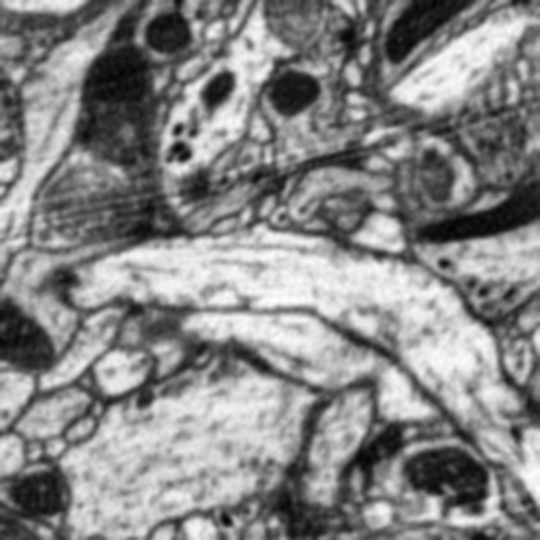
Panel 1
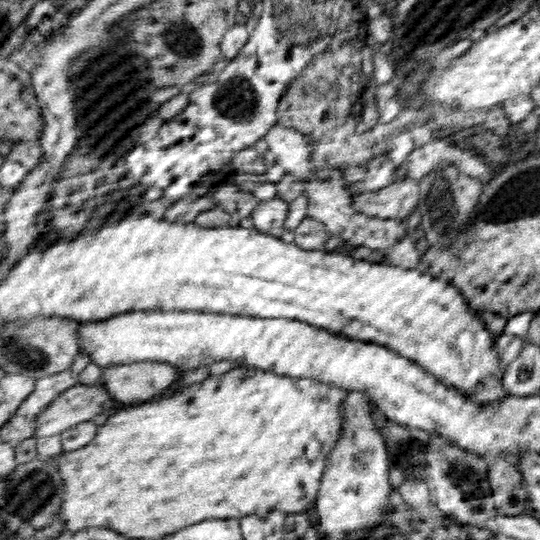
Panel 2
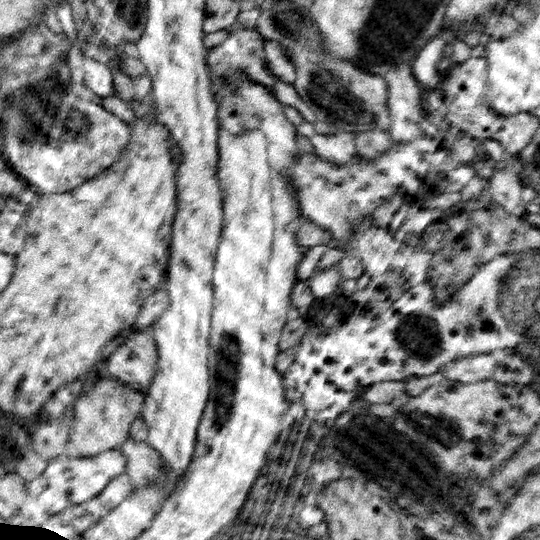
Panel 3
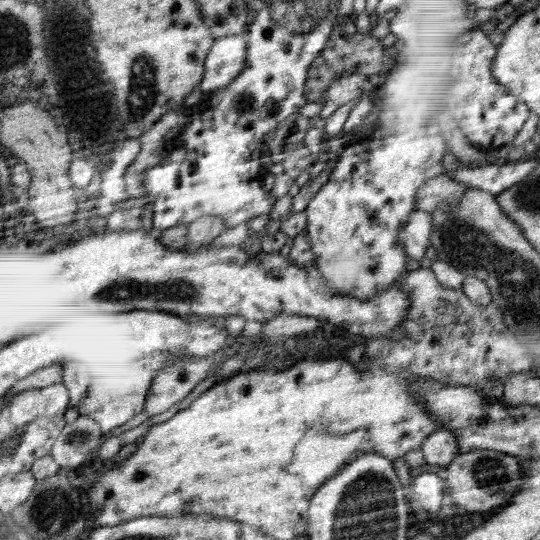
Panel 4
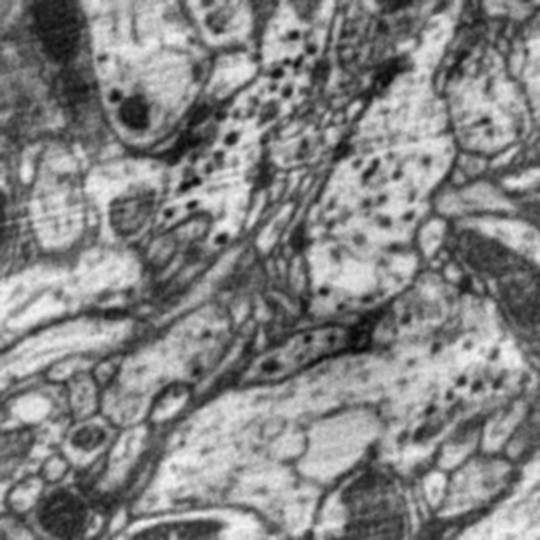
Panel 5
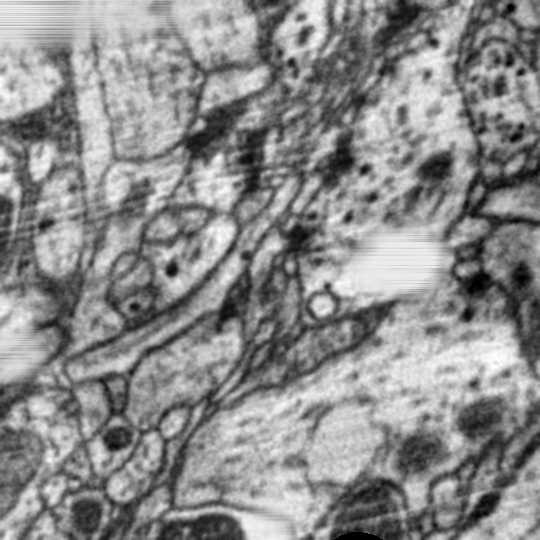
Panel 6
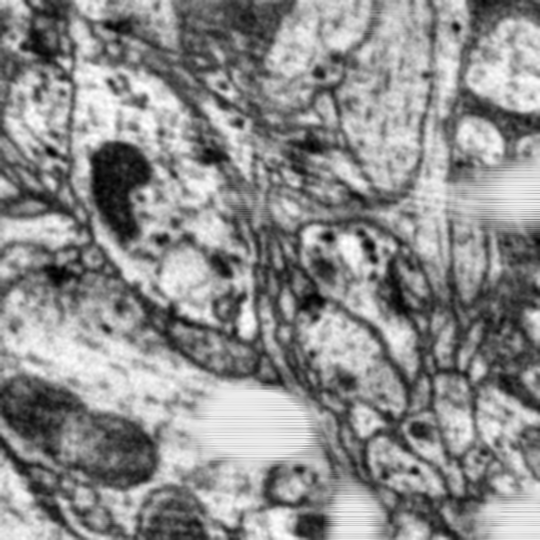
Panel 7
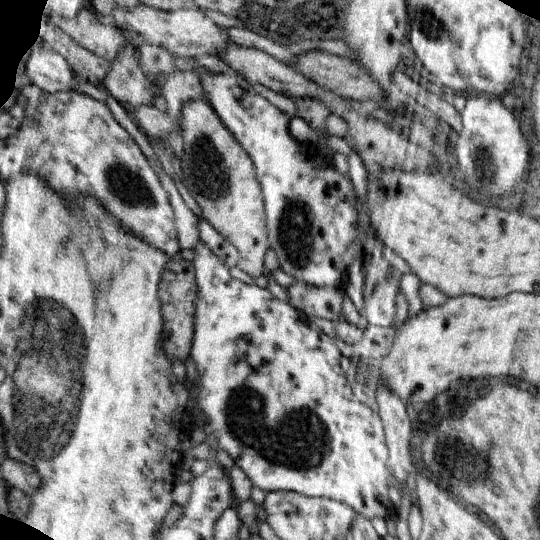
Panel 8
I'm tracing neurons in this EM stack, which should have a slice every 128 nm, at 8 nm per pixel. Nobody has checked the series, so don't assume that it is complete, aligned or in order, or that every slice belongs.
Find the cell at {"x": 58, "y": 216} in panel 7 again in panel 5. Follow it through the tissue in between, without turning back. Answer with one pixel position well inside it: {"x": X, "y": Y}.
{"x": 432, "y": 237}

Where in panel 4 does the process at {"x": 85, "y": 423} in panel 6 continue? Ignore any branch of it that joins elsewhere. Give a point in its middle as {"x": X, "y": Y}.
{"x": 76, "y": 376}

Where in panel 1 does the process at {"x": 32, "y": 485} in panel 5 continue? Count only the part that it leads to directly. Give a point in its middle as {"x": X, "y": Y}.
{"x": 12, "y": 455}

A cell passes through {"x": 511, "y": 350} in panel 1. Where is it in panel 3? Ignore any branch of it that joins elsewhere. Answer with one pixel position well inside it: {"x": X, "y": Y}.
{"x": 218, "y": 11}

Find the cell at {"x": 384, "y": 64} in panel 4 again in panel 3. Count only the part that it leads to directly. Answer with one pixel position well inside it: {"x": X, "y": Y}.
{"x": 461, "y": 241}

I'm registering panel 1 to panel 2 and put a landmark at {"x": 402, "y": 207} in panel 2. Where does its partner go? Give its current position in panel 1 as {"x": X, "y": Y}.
{"x": 395, "y": 191}

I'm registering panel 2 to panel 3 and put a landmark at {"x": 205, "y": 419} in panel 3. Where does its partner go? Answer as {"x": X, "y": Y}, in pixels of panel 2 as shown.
{"x": 114, "y": 310}

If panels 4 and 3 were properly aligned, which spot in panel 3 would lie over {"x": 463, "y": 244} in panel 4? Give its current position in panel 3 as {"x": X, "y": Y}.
{"x": 325, "y": 88}

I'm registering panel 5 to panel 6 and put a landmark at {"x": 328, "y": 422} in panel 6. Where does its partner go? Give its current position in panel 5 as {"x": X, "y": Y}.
{"x": 329, "y": 423}

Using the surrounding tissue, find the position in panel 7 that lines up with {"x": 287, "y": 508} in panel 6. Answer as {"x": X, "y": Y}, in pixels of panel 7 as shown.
{"x": 250, "y": 498}

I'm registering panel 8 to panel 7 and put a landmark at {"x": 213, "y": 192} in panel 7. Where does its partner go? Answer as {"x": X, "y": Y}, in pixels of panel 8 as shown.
{"x": 312, "y": 362}

